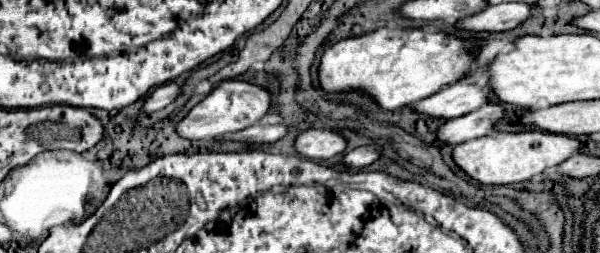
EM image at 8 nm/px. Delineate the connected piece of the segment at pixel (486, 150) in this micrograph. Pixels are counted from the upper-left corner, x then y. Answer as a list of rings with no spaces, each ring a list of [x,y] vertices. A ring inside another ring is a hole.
[[[498,131],[456,145],[452,149],[452,159],[468,177],[482,185],[510,185],[528,181],[530,177],[542,173],[544,169],[556,167],[564,159],[578,153],[580,147],[582,143],[578,139],[566,135],[554,135],[544,131],[520,131],[520,133]]]

